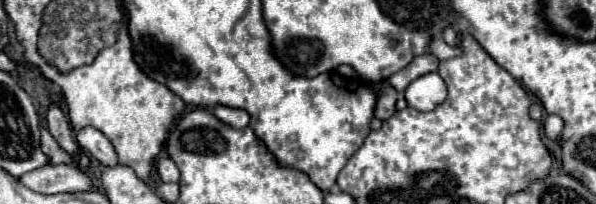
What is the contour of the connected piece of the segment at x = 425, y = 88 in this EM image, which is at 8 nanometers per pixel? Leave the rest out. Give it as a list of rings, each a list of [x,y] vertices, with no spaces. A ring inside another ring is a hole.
[[[436,72],[416,78],[404,92],[408,106],[420,112],[434,110],[438,104],[446,100],[446,94],[446,84]]]

